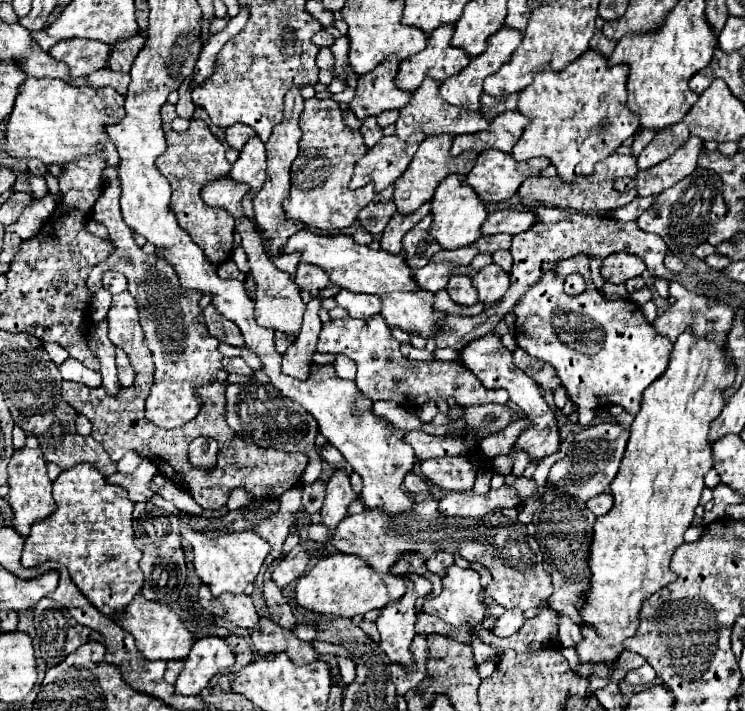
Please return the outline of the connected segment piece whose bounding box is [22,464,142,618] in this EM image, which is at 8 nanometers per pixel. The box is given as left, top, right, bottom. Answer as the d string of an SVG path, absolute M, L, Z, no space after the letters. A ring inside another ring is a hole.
M76 464L58 476L52 496L58 508L52 516L32 526L22 552L22 566L32 568L56 560L68 568L72 582L102 614L110 618L122 614L142 588L142 572L138 566L142 552L134 546L134 504L128 500L126 490L108 484L90 464Z

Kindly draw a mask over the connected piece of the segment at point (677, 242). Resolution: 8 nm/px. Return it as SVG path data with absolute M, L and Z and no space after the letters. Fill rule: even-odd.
M696 168L692 176L686 176L672 188L664 190L656 196L656 202L650 210L646 210L638 220L638 228L644 232L658 234L672 254L680 254L690 258L696 246L706 242L710 226L726 214L726 206L722 200L722 180L710 170Z

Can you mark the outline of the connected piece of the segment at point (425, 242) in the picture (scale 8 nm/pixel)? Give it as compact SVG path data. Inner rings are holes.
M430 214L424 216L402 240L402 244L404 244L404 262L412 270L426 266L432 260L432 256L440 250L440 244L434 242L428 234L430 222L432 222L432 216Z

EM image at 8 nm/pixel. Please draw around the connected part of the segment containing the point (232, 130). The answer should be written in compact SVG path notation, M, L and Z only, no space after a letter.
M234 124L234 126L228 126L226 128L226 142L228 146L236 148L236 150L242 150L244 144L248 142L248 138L252 138L252 128L248 128L246 124Z

